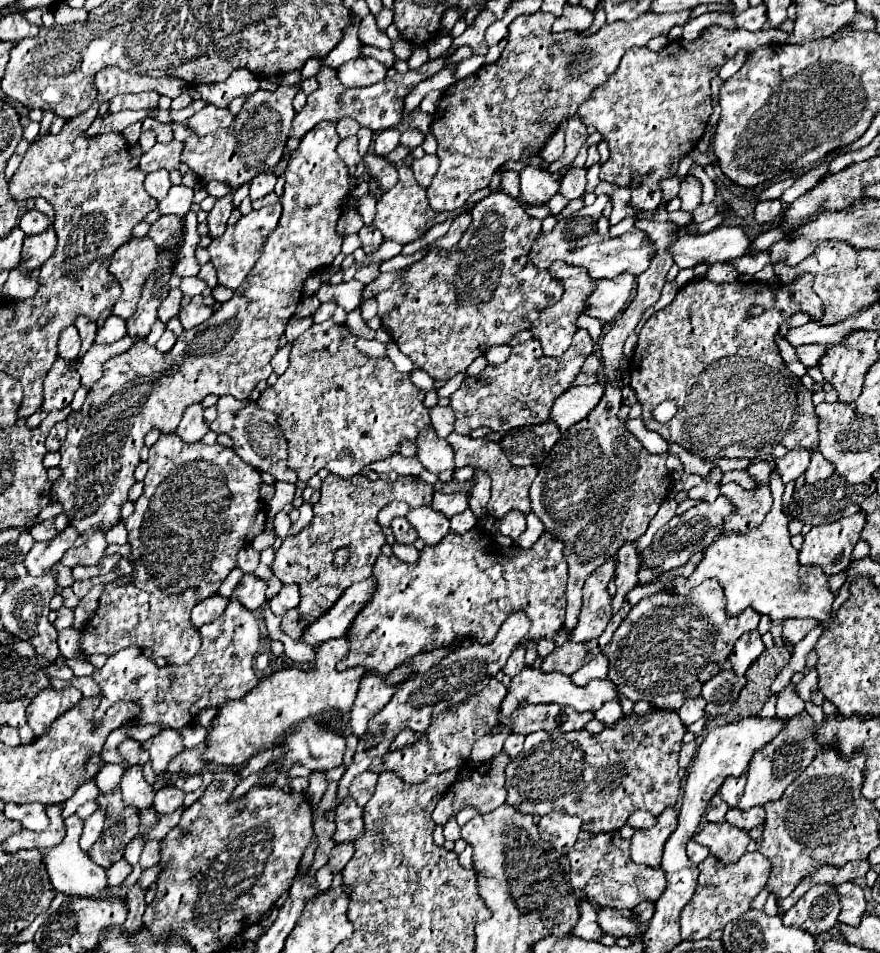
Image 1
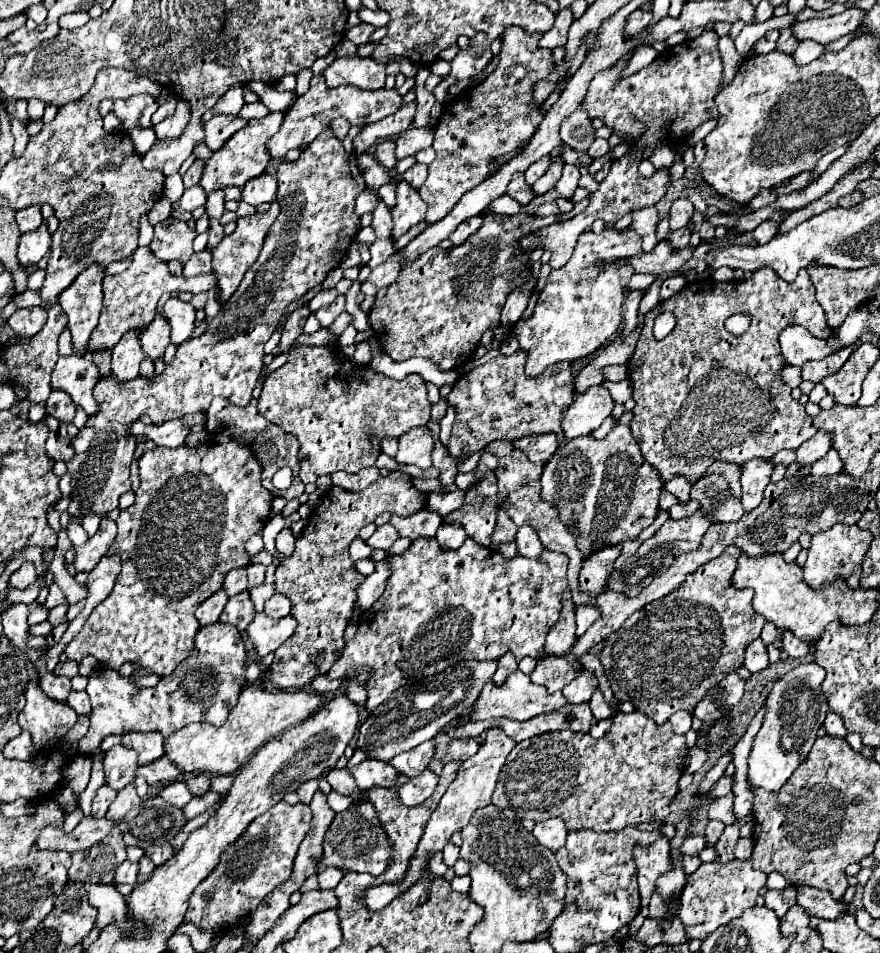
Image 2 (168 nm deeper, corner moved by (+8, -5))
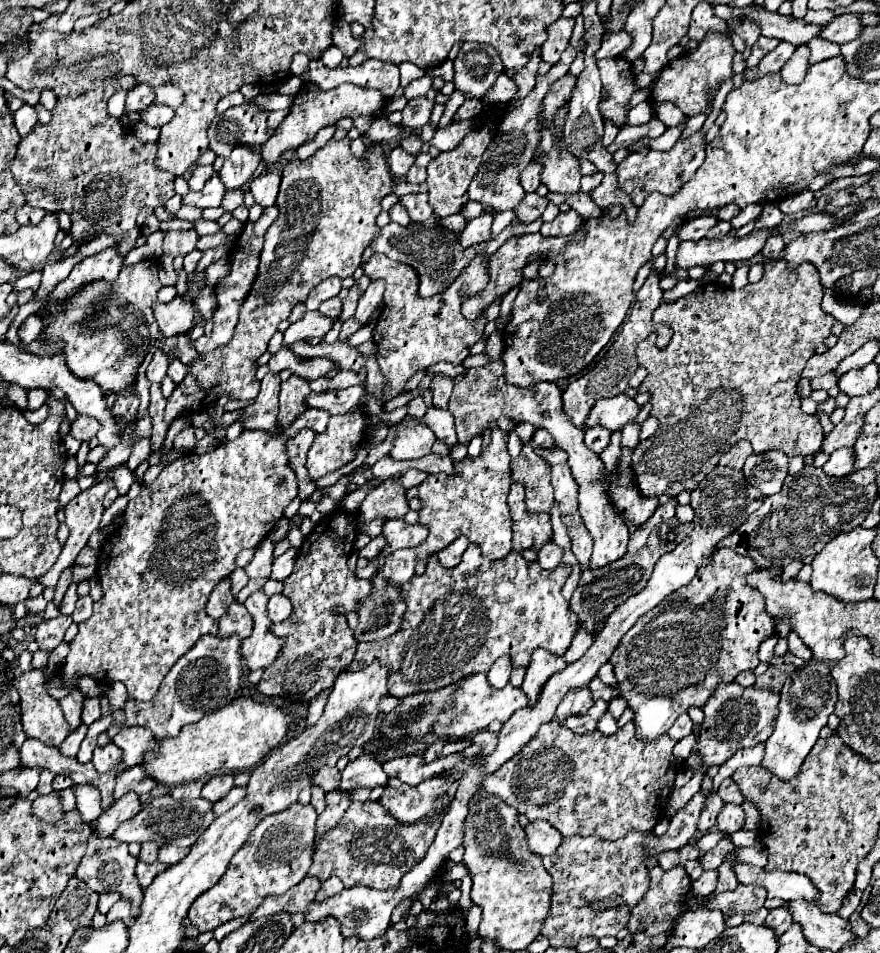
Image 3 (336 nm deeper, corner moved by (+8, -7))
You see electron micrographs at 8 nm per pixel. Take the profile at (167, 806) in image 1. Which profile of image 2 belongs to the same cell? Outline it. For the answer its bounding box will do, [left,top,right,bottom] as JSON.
[160,782,194,808]

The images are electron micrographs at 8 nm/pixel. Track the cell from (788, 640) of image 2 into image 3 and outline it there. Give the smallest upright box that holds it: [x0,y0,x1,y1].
[788,632,812,660]

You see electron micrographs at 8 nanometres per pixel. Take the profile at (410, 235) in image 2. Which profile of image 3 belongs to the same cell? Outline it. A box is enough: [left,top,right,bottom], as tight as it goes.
[438,213,467,233]

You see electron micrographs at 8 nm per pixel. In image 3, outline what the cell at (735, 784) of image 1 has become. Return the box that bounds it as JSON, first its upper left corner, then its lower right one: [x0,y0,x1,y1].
[716,804,744,834]

